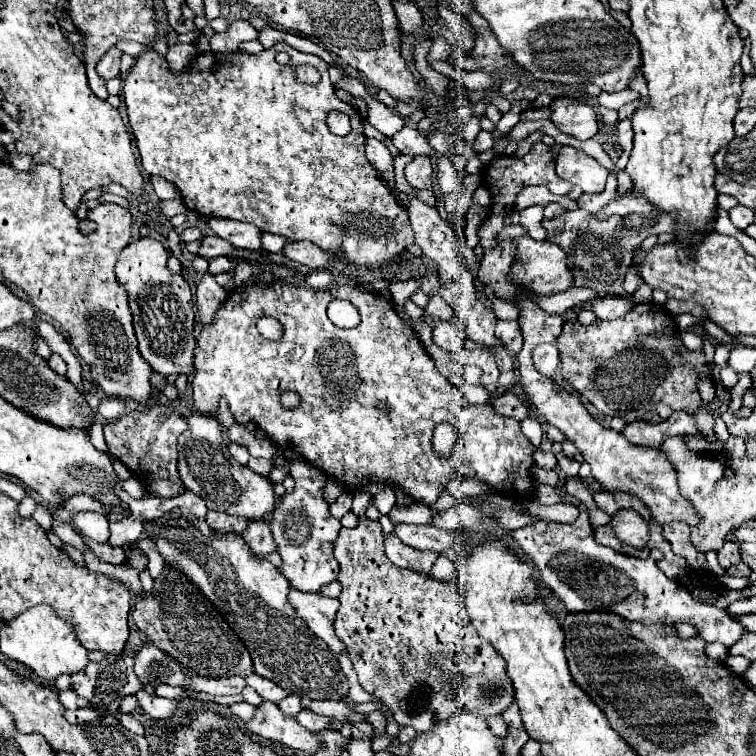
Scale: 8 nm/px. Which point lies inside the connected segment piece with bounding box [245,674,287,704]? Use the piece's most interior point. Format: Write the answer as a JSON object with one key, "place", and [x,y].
{"place":[265,688]}

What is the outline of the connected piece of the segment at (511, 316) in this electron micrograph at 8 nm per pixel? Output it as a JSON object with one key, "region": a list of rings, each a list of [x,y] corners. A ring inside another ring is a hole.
{"region":[[[487,288],[487,296],[489,296],[489,302],[493,304],[493,312],[499,320],[519,320],[519,308],[515,304],[507,304],[507,302],[499,300],[491,288]]]}

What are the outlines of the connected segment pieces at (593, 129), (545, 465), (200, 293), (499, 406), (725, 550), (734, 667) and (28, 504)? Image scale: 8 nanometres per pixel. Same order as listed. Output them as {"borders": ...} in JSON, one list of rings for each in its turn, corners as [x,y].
{"borders":[[[[553,98],[549,104],[551,108],[551,122],[563,132],[577,140],[589,140],[597,134],[597,120],[595,110],[579,100],[579,98]]],[[[535,446],[533,460],[535,460],[535,466],[537,466],[537,468],[543,468],[543,470],[553,470],[553,468],[557,466],[557,458],[555,458],[555,454],[551,454],[551,452],[543,452],[539,446]]],[[[205,274],[195,294],[195,306],[197,306],[197,316],[199,316],[201,326],[209,326],[213,322],[219,306],[225,300],[227,300],[225,290],[215,282],[211,274]]],[[[507,392],[507,394],[499,396],[499,398],[491,398],[491,406],[493,406],[499,414],[511,416],[511,418],[515,418],[515,420],[519,420],[519,422],[529,416],[525,402],[523,402],[521,398],[517,398],[513,392]]],[[[735,540],[725,542],[723,548],[719,550],[719,566],[727,568],[727,566],[739,564],[739,562],[741,562],[741,558],[739,558],[739,546],[735,546]]],[[[729,655],[725,663],[735,674],[744,674],[749,668],[751,661],[742,656]]],[[[25,496],[25,498],[19,502],[19,506],[17,506],[17,514],[19,514],[21,518],[31,518],[33,512],[35,512],[35,508],[37,508],[37,502],[35,502],[31,496]]]]}

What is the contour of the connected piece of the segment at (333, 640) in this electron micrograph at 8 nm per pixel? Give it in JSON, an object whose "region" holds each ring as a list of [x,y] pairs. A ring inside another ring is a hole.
{"region":[[[289,590],[289,602],[295,608],[297,616],[305,620],[309,630],[325,640],[335,658],[345,652],[345,644],[335,636],[333,622],[339,608],[337,598],[325,598],[321,594],[303,594],[299,590]]]}

